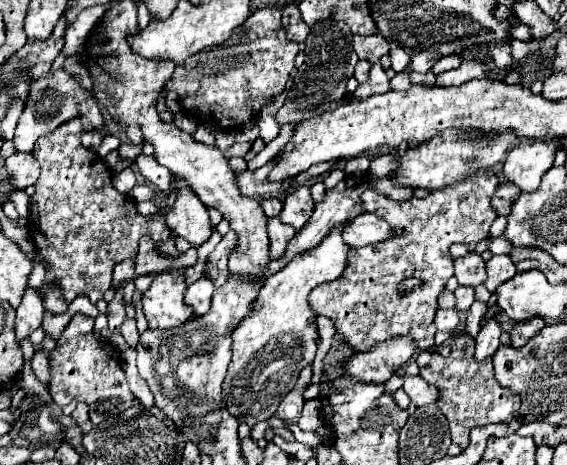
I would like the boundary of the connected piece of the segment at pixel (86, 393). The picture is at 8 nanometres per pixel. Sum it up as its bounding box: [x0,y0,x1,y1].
[49,315,139,425]

